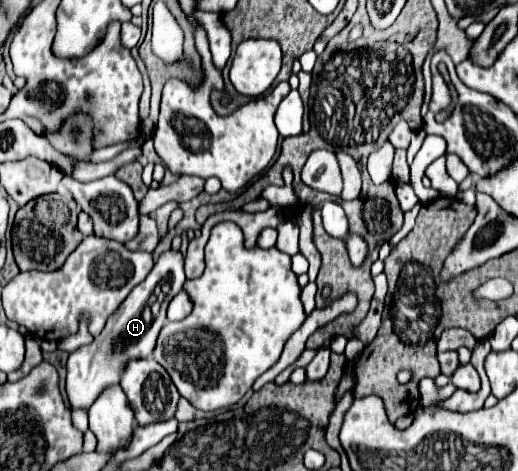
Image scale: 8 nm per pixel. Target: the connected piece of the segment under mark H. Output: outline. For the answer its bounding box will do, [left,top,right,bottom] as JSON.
[65,251,183,409]

